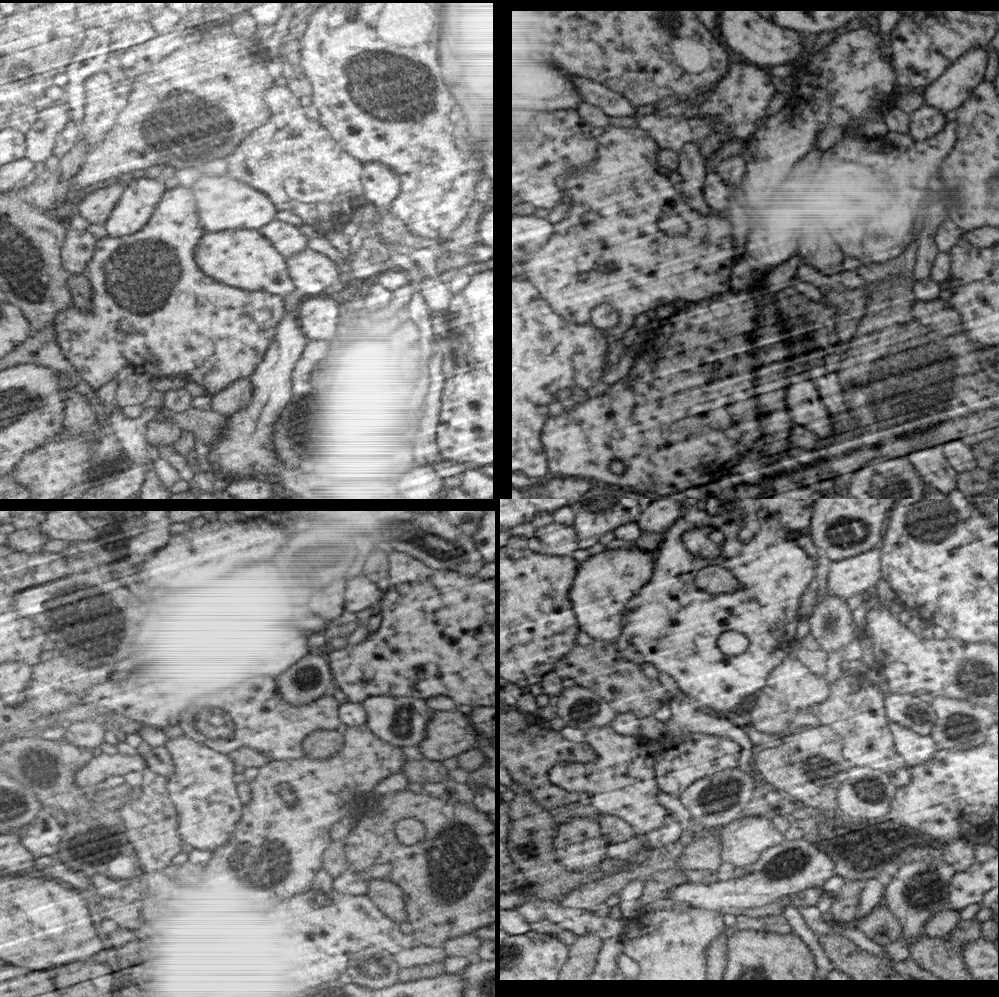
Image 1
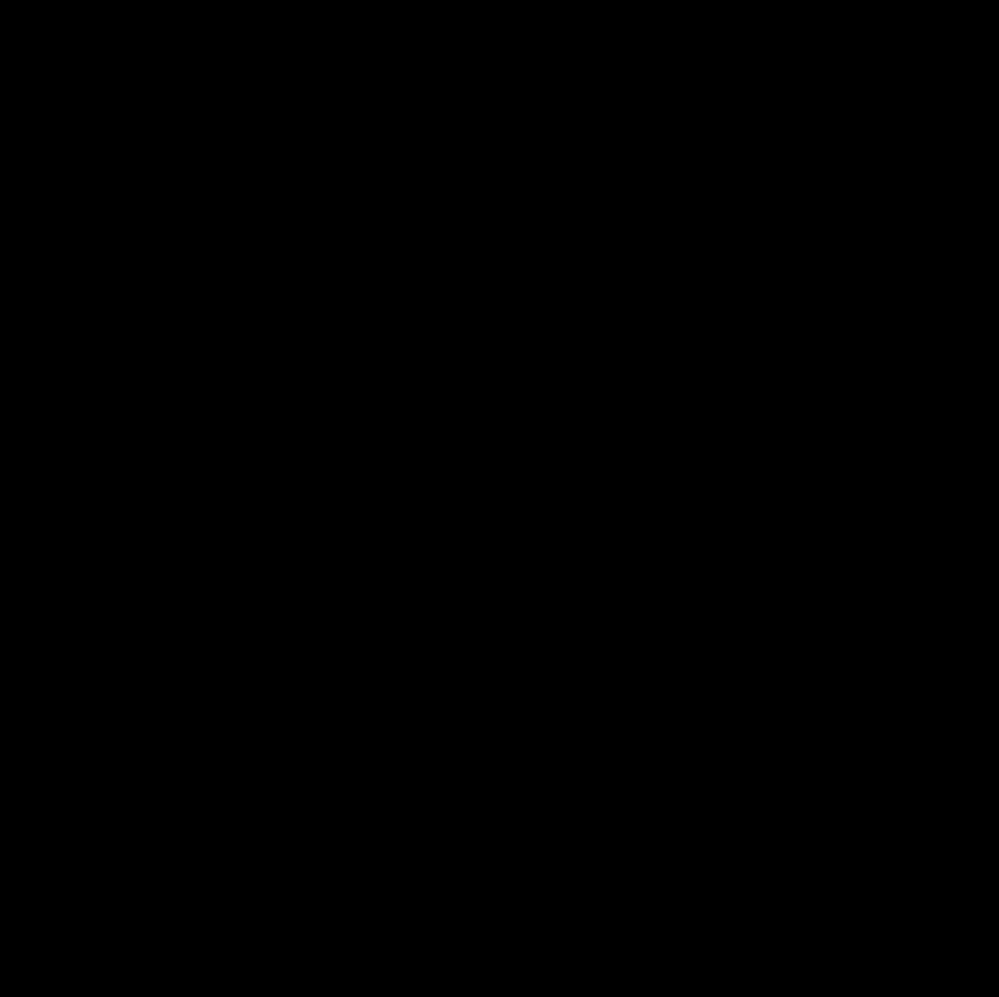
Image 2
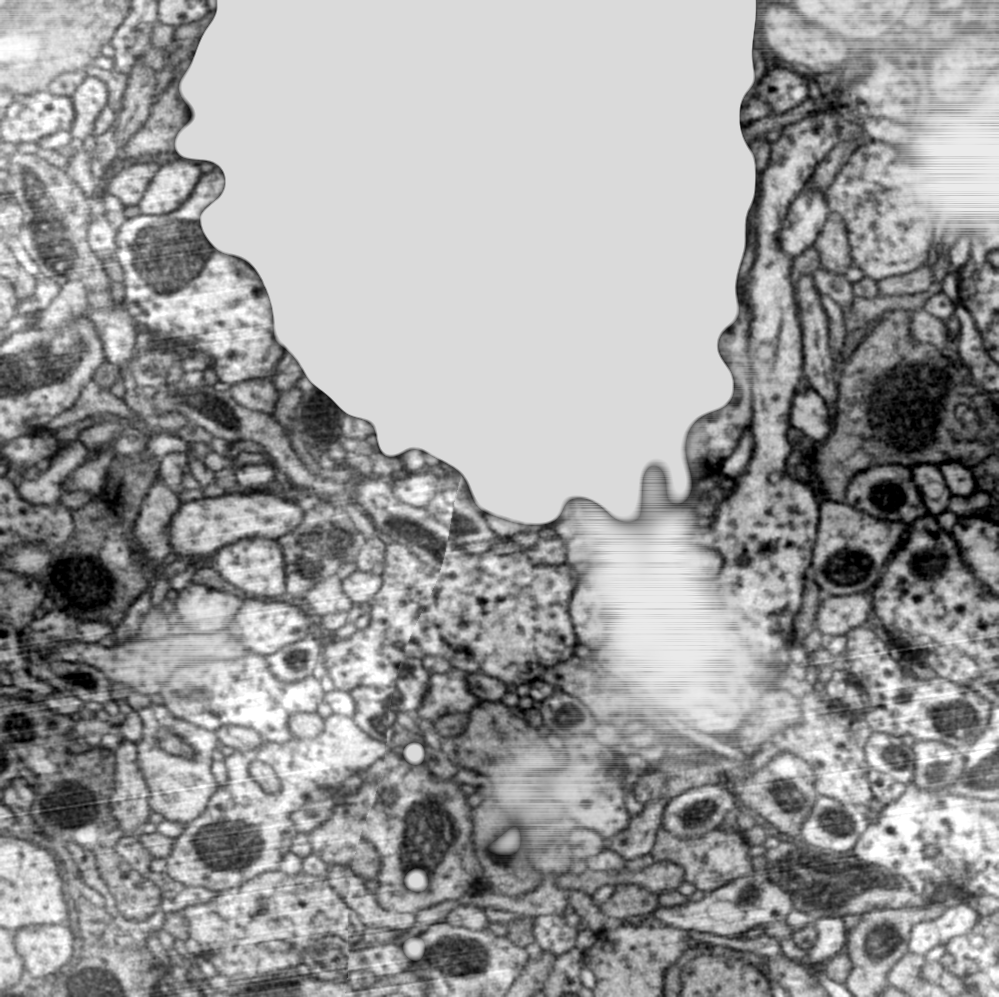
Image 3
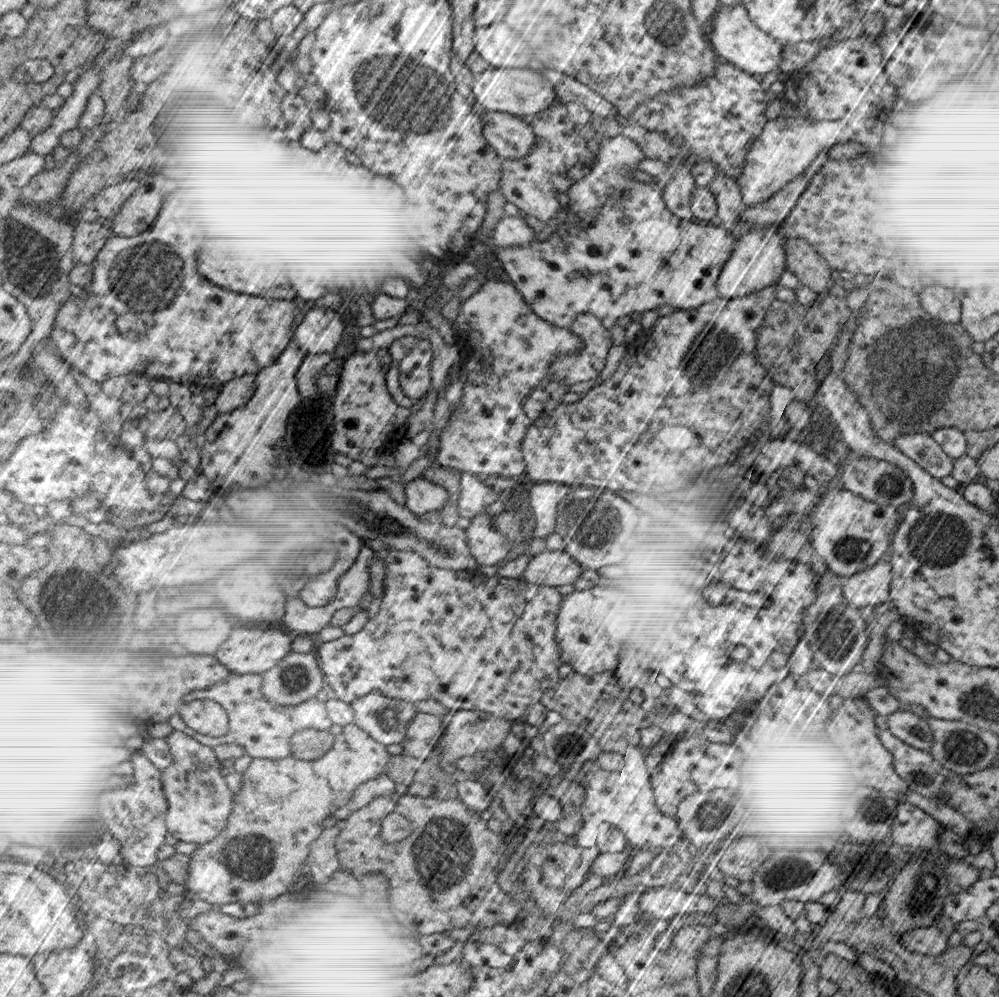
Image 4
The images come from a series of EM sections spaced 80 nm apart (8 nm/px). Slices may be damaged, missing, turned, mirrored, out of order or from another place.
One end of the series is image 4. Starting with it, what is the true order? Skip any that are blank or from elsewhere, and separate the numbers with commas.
4, 1, 3

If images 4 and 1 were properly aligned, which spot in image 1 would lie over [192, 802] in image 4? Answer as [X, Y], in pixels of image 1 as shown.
[203, 810]

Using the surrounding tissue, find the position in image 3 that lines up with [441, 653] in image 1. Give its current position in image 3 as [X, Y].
[436, 619]

